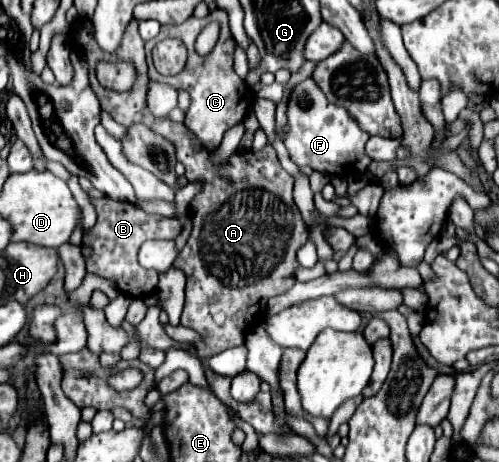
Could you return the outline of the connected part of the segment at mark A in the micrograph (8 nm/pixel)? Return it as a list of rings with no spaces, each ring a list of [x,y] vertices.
[[[133,18],[125,30],[123,44],[117,52],[117,60],[131,62],[135,66],[137,78],[131,90],[119,94],[113,90],[105,90],[95,76],[97,62],[113,62],[109,54],[103,54],[93,40],[93,26],[89,20],[77,22],[73,32],[73,44],[77,44],[89,62],[89,80],[97,98],[105,112],[125,128],[133,124],[145,124],[155,134],[161,134],[175,146],[177,160],[185,166],[185,176],[189,182],[203,180],[203,190],[195,196],[189,208],[189,216],[193,222],[189,240],[185,248],[175,258],[173,266],[183,270],[187,276],[185,286],[185,308],[181,316],[181,326],[193,328],[201,340],[193,342],[193,348],[203,364],[205,378],[209,390],[221,398],[223,404],[233,408],[237,416],[249,422],[257,434],[277,434],[281,428],[275,424],[271,394],[259,392],[253,402],[241,404],[231,398],[229,386],[231,378],[215,374],[205,360],[211,356],[245,342],[245,336],[251,328],[255,328],[267,312],[267,302],[273,296],[285,294],[295,284],[295,270],[299,268],[297,250],[307,242],[307,224],[303,222],[299,208],[293,202],[293,176],[287,174],[273,150],[271,144],[265,144],[259,152],[255,150],[237,150],[225,164],[213,164],[211,156],[215,148],[205,148],[193,132],[185,124],[171,122],[169,118],[155,118],[147,104],[147,64],[143,52],[143,40],[137,32],[137,20]]]

